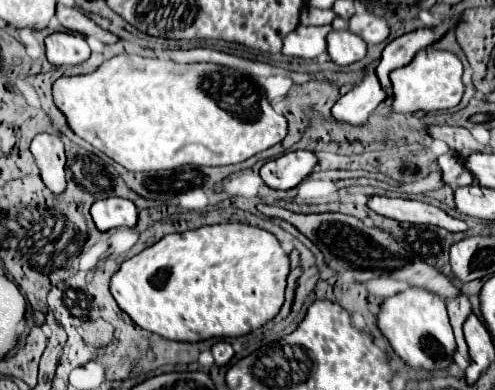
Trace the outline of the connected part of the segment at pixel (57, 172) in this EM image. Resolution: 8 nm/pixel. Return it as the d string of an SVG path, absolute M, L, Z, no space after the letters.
M38 134L30 150L36 158L36 164L40 168L40 176L46 182L46 186L52 192L62 192L66 182L64 182L64 164L66 164L66 154L64 154L64 144L58 136L54 134Z

